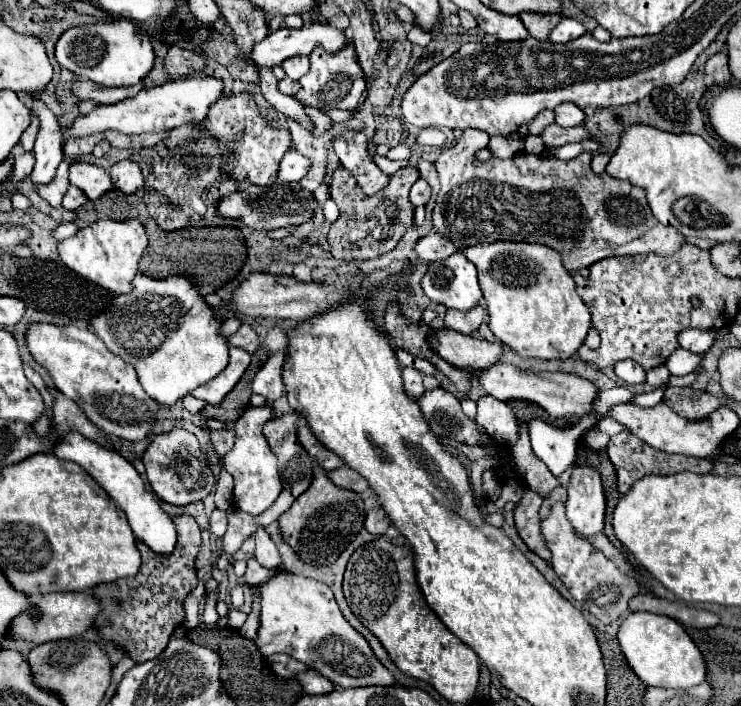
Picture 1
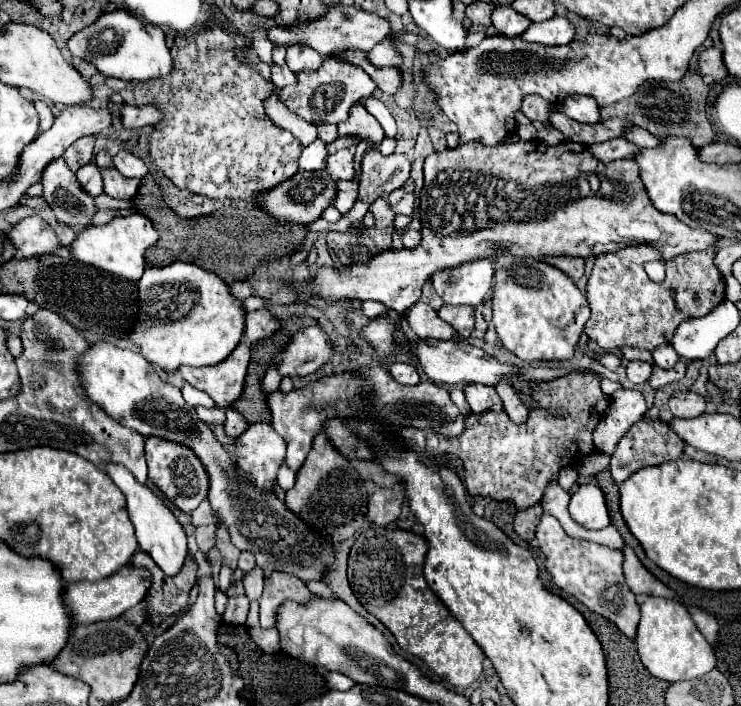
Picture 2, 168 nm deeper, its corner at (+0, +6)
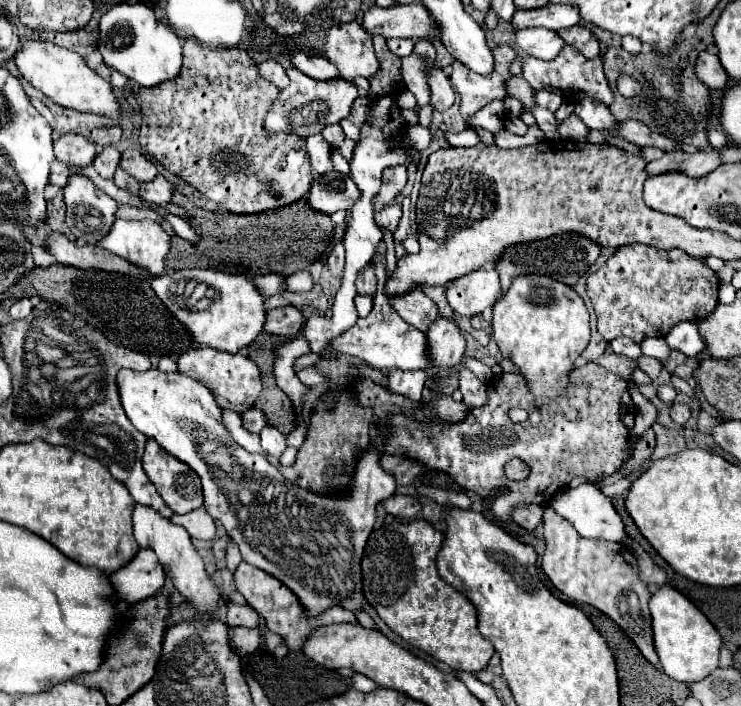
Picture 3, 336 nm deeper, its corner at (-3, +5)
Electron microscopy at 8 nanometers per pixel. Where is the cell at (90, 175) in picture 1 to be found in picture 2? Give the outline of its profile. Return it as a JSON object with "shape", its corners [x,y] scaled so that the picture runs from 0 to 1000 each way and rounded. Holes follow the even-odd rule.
{"shape":[[[135,238],[140,255],[140,275],[151,280],[178,280],[189,263],[189,255],[165,249],[157,238]]]}

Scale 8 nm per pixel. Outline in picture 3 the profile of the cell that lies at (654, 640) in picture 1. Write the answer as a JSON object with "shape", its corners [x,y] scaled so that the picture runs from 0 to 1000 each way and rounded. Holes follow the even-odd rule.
{"shape":[[[895,829],[887,840],[879,843],[876,863],[881,871],[884,919],[892,933],[895,950],[903,959],[922,967],[938,967],[968,948],[976,905],[962,882],[924,843],[919,843],[906,829]]]}

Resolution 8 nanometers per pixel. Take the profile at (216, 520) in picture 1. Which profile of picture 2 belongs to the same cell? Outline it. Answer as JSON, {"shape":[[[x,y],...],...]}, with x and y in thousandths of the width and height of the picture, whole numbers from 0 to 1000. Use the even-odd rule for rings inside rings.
{"shape":[[[273,708],[270,717],[259,725],[259,742],[262,745],[270,745],[270,742],[283,742],[283,739],[294,739],[291,728],[289,728],[289,720],[283,720],[283,711],[281,708]]]}

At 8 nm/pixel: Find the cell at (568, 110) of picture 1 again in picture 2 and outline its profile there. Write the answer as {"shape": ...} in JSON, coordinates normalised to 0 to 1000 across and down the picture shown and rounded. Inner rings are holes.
{"shape":[[[767,136],[761,144],[753,147],[753,156],[758,156],[767,167],[777,173],[802,176],[810,170],[807,147],[796,136]]]}

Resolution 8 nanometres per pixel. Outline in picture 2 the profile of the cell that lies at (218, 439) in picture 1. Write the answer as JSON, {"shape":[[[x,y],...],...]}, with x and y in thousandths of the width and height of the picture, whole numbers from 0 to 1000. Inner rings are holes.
{"shape":[[[308,578],[308,581],[305,581],[305,595],[302,595],[302,612],[305,612],[305,618],[318,620],[318,618],[324,618],[332,606],[335,606],[335,598],[329,595],[329,589],[324,589],[318,581]]]}

